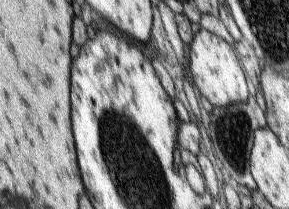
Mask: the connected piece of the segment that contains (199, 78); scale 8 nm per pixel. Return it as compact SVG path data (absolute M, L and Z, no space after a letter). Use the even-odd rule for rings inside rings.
M201 29L190 44L190 60L186 65L197 95L207 98L213 107L227 108L231 104L249 100L245 80L247 75L241 69L242 63L232 43Z

